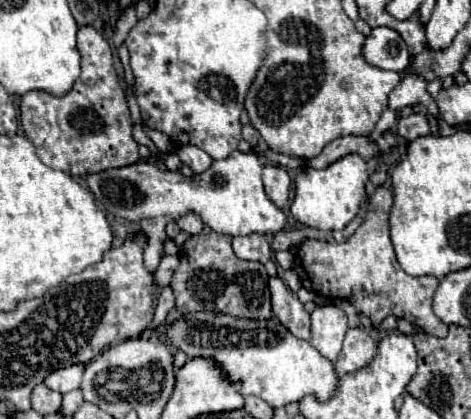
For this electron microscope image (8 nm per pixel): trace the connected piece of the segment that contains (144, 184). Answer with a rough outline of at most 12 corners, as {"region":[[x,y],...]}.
{"region":[[256,153],[192,179],[150,163],[88,173],[104,209],[142,225],[144,265],[164,227],[196,211],[232,237],[278,233]]}

